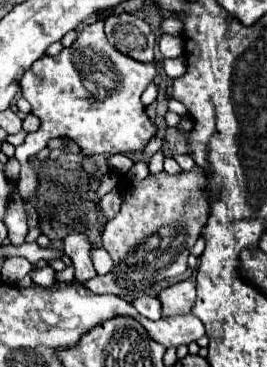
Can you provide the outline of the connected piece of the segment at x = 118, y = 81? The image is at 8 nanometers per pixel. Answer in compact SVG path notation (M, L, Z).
M100 19L86 25L78 39L60 55L44 55L34 61L20 81L22 97L32 105L32 113L42 121L40 129L30 133L26 141L16 147L16 159L22 165L18 187L24 201L30 201L38 187L38 177L30 169L28 159L42 151L50 139L74 139L82 147L84 155L114 155L144 149L156 135L156 125L148 119L144 105L140 103L140 95L152 83L154 75L154 63L138 63L112 49L106 41L104 23Z

